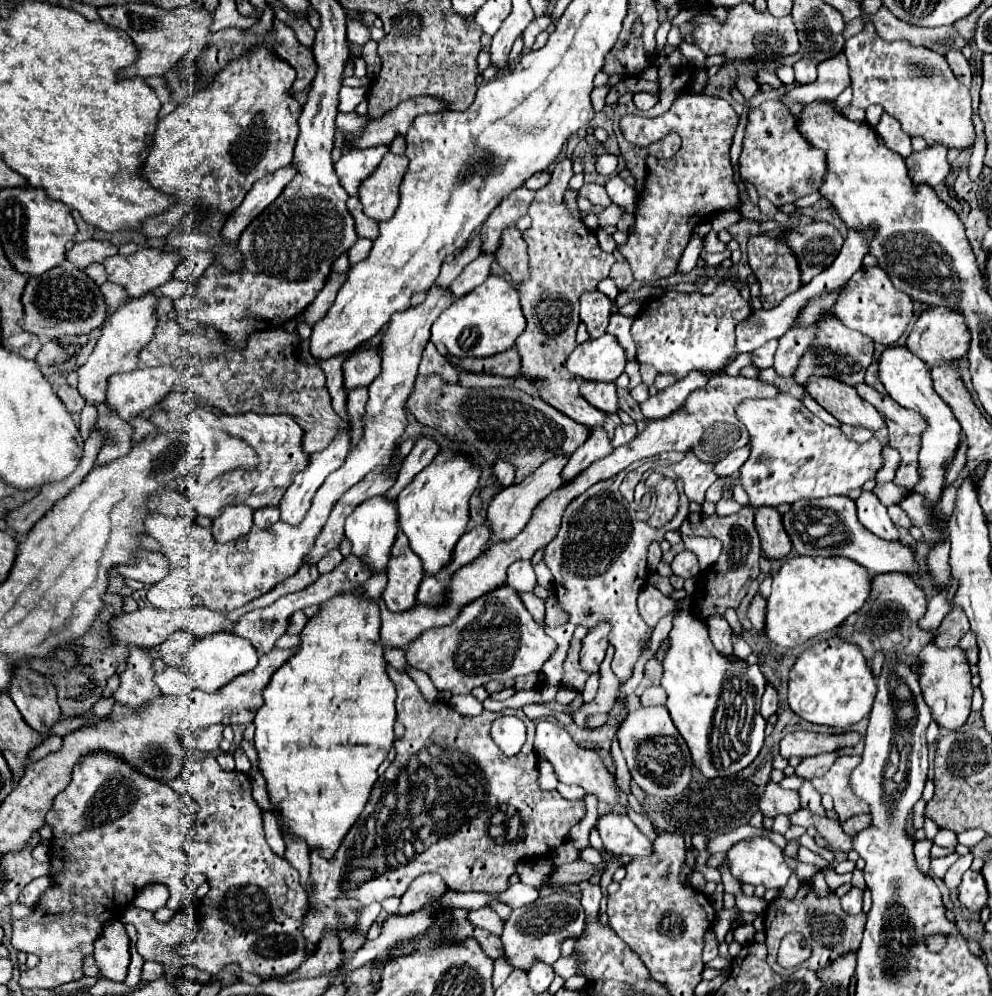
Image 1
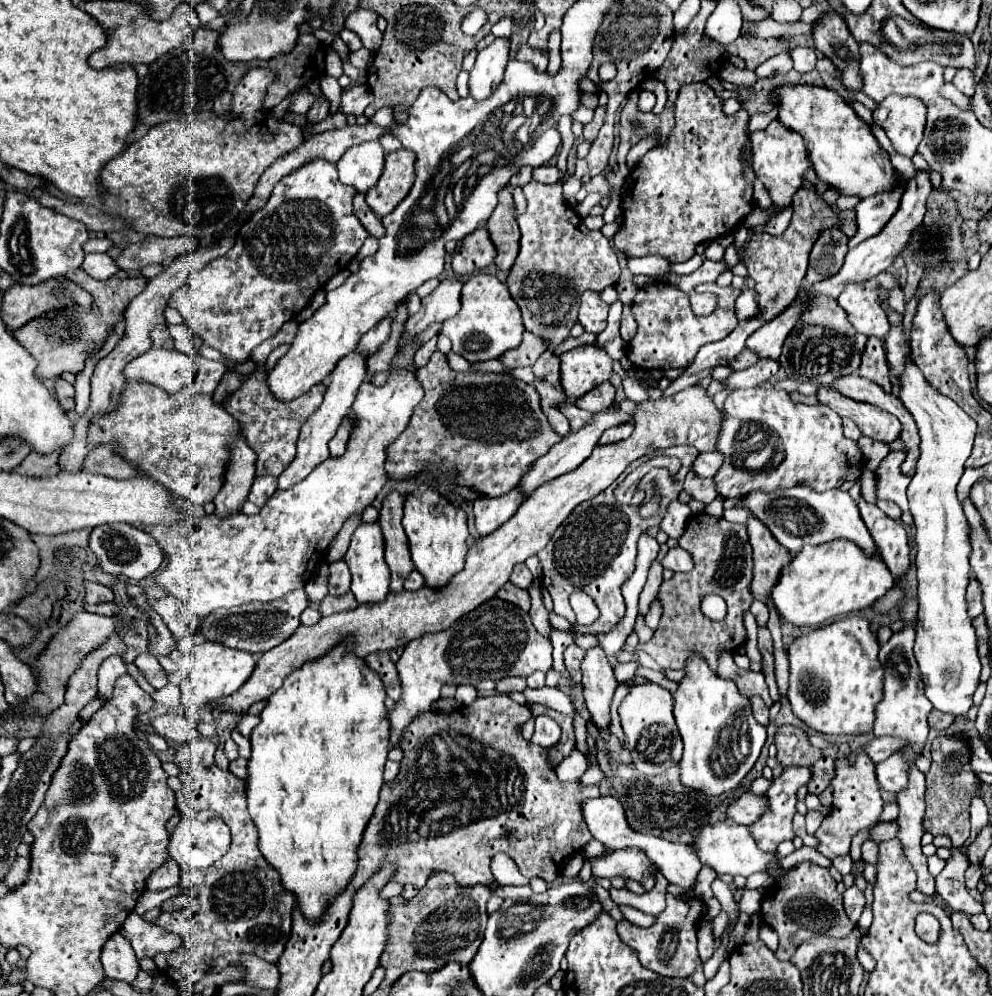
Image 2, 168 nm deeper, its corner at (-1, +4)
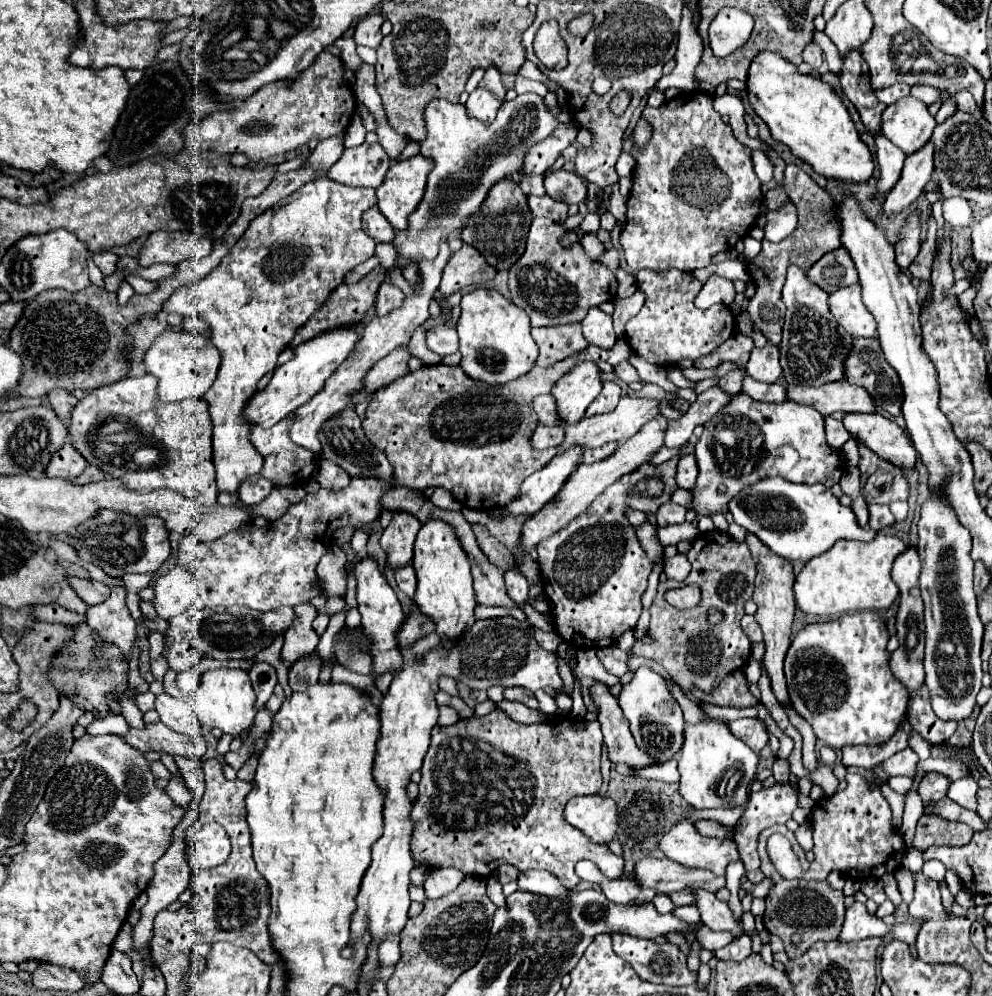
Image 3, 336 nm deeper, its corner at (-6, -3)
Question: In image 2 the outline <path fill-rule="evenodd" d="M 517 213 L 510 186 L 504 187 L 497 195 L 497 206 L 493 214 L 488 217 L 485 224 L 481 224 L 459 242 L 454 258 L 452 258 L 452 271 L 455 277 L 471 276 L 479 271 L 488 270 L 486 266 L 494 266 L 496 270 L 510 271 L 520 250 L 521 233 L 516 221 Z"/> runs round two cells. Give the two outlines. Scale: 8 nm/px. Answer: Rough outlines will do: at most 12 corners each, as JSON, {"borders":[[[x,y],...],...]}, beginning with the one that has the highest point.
{"borders":[[[512,188],[498,192],[484,224],[496,248],[496,270],[510,271],[521,233]],[[481,224],[459,242],[452,271],[471,276],[494,266],[496,248]]]}

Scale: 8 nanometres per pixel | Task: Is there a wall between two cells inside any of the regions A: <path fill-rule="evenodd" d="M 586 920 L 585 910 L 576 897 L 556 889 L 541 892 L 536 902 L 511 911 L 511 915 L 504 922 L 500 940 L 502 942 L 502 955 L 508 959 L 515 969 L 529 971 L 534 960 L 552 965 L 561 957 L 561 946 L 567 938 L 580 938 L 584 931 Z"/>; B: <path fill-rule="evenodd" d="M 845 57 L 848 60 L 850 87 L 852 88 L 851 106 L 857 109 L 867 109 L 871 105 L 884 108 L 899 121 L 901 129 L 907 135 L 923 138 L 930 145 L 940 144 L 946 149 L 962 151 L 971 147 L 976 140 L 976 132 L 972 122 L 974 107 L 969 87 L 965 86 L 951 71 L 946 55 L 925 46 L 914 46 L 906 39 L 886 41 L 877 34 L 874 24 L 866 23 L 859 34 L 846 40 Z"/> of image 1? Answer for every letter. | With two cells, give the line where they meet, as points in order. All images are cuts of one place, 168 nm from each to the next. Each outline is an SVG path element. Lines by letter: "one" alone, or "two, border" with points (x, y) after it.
A: one
B: one

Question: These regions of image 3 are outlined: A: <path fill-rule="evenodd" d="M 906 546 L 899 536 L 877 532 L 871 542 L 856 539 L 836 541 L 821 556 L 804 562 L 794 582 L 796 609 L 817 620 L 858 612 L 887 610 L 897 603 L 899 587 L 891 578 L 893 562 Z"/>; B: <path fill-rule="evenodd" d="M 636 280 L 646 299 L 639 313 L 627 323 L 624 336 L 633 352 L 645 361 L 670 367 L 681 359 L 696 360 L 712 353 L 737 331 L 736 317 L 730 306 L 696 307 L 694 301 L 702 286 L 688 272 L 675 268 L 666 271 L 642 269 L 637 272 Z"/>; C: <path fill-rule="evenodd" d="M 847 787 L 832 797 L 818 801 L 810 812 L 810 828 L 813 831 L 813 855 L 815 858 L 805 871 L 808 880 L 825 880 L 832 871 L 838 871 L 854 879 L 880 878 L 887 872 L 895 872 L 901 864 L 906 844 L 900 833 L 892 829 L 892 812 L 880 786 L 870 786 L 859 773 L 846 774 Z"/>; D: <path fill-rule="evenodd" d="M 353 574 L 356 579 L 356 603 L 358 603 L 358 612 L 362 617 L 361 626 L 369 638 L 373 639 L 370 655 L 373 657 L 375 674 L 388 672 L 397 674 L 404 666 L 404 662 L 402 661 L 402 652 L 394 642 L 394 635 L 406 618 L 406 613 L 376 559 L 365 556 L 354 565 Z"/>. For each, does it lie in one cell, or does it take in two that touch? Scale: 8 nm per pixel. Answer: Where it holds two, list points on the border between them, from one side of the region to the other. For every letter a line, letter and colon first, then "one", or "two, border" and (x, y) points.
A: one
B: one
C: one
D: one

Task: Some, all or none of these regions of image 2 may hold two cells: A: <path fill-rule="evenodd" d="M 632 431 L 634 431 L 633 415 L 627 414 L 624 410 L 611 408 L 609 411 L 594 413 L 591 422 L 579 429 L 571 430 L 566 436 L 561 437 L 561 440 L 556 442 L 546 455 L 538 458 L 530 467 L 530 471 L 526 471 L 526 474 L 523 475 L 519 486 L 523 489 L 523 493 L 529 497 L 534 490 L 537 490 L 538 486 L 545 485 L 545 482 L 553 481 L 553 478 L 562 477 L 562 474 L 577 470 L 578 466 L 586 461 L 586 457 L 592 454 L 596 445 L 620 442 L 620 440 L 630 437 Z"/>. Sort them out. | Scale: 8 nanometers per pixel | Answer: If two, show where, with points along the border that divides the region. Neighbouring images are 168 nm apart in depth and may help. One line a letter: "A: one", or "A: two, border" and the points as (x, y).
A: two, border (632, 423), (620, 423), (606, 429), (597, 438), (597, 444)

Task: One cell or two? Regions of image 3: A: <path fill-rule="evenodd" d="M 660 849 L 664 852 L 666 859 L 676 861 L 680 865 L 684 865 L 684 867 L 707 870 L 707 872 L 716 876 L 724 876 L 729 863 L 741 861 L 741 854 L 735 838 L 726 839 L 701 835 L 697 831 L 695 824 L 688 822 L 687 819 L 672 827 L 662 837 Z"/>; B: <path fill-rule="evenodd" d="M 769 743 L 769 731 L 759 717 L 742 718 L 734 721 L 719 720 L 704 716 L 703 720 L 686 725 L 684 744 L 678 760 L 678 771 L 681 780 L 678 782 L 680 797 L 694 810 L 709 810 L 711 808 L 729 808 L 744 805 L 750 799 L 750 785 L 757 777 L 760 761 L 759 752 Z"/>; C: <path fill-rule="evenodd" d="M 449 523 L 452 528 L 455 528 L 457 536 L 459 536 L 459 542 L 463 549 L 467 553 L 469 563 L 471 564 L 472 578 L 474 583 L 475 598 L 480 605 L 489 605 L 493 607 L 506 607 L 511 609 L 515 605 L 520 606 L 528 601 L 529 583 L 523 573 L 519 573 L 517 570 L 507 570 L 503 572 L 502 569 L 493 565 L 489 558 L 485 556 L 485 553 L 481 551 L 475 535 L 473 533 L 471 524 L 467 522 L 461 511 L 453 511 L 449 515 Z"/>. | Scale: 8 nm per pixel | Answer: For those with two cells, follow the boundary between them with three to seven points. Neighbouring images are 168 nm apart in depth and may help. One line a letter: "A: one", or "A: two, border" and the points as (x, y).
A: one
B: two, border (728, 722), (730, 730), (758, 752)
C: two, border (504, 572), (506, 592), (516, 604)

